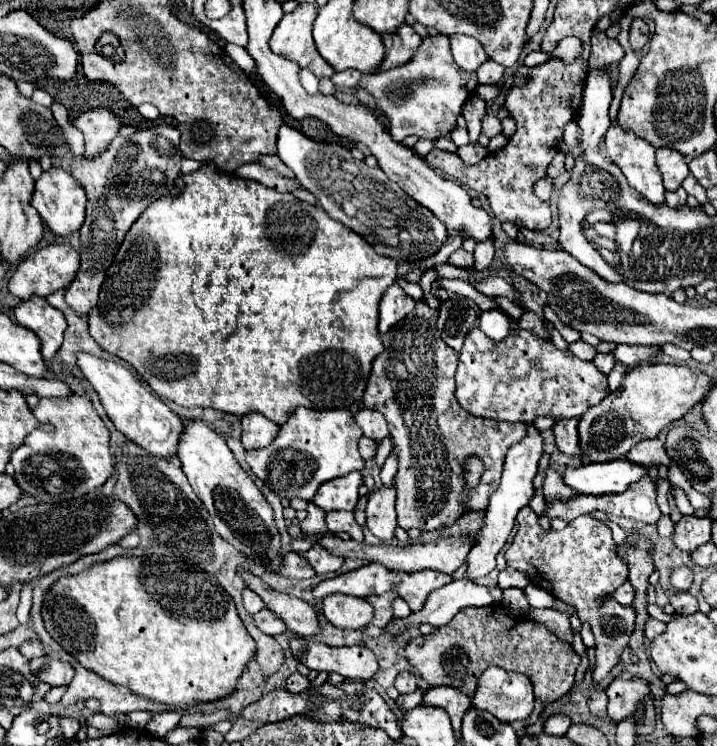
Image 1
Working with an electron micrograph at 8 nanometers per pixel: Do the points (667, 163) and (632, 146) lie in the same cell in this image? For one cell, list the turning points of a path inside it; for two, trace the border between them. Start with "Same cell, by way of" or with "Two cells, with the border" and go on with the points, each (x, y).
Two cells, with the border (655, 149), (656, 166), (660, 171), (661, 179), (663, 179), (664, 188), (667, 191)

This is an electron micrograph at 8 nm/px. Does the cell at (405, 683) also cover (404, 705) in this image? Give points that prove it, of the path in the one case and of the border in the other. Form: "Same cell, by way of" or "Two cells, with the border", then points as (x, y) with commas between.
Two cells, with the border (400, 694), (411, 694), (412, 692), (415, 692), (419, 687)

